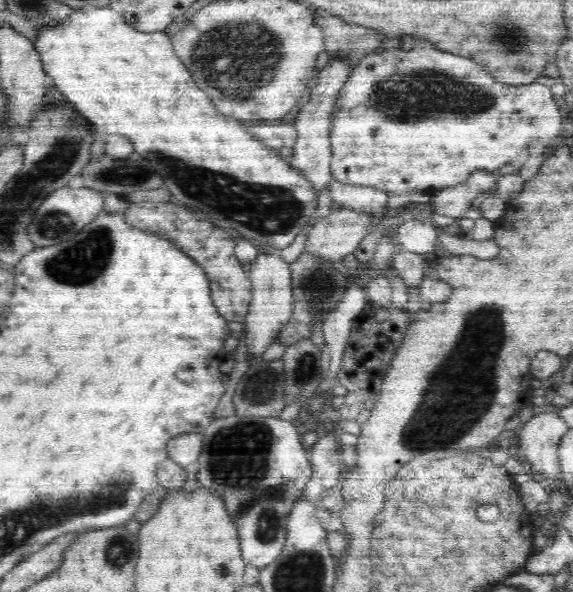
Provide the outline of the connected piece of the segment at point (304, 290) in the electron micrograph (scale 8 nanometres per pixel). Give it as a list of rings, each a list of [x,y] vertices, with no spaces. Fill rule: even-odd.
[[[302,252],[296,261],[290,264],[291,286],[293,293],[292,317],[279,331],[275,341],[281,341],[286,347],[300,339],[309,339],[312,335],[312,321],[316,317],[324,317],[328,311],[338,307],[340,297],[344,297],[349,277],[336,269],[332,262],[318,258],[316,254]]]

